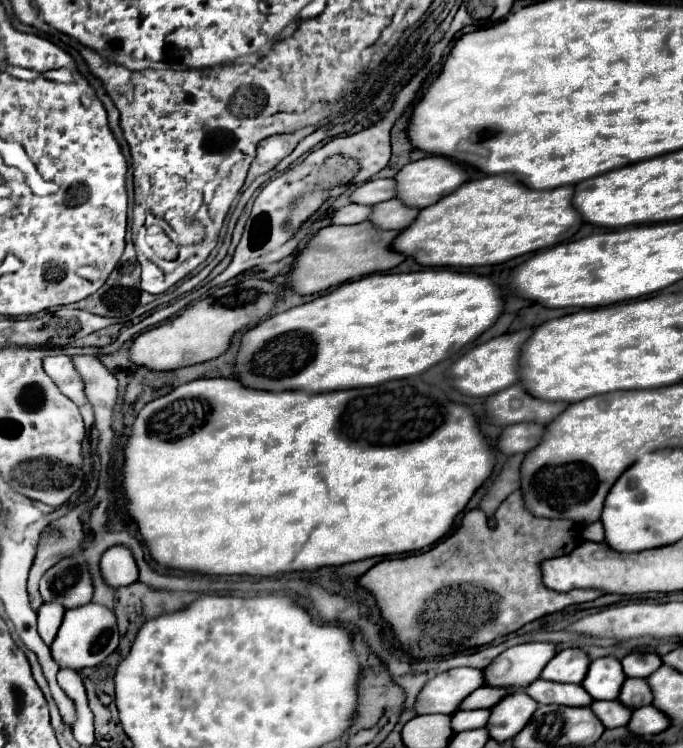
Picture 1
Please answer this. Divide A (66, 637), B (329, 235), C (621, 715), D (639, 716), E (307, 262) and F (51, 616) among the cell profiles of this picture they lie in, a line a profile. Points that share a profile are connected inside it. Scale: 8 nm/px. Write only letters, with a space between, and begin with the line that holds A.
A
B E
C
D
F

